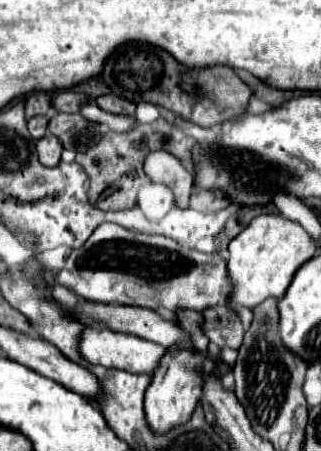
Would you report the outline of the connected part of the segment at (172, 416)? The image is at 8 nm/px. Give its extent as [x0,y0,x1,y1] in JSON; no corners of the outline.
[144,311,208,435]

